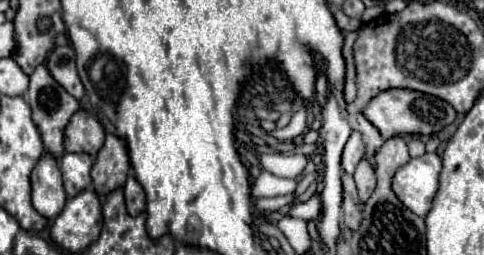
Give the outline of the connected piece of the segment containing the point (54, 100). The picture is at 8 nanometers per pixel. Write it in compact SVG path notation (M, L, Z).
M45 64L37 66L35 72L29 76L29 88L27 88L27 102L31 104L31 110L33 110L33 120L43 136L43 144L45 144L45 150L55 154L57 158L61 156L63 152L63 130L69 122L69 118L73 116L73 112L79 110L79 102L65 92L65 88L51 76L51 72L47 70Z

